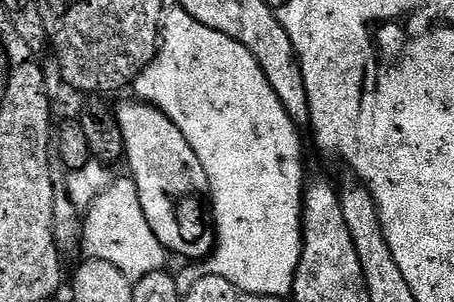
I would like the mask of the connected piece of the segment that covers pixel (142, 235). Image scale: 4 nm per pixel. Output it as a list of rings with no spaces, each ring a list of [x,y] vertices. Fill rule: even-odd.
[[[116,178],[87,209],[83,217],[81,251],[88,260],[112,263],[132,281],[160,272],[166,266],[167,251],[145,219],[134,178]]]

